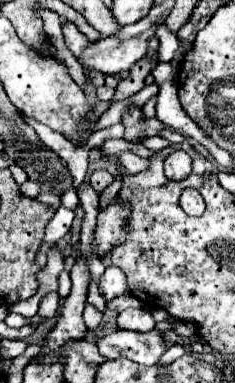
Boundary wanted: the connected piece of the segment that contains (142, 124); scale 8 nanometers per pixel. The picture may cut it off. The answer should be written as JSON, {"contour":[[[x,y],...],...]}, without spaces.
{"contour":[[[129,104],[129,108],[125,110],[125,114],[121,118],[121,124],[125,126],[123,138],[129,142],[141,142],[143,138],[157,136],[165,128],[165,124],[161,120],[145,118],[141,106],[135,106],[135,104]]]}

